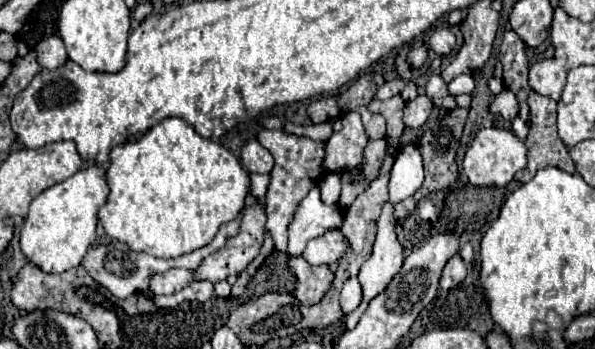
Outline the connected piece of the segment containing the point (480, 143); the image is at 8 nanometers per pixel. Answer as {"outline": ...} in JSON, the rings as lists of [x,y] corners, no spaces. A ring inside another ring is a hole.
{"outline":[[[483,127],[475,135],[471,147],[465,153],[463,171],[469,177],[471,185],[505,187],[513,181],[513,175],[527,165],[525,157],[527,157],[527,145],[513,131],[499,129],[499,127]]]}

